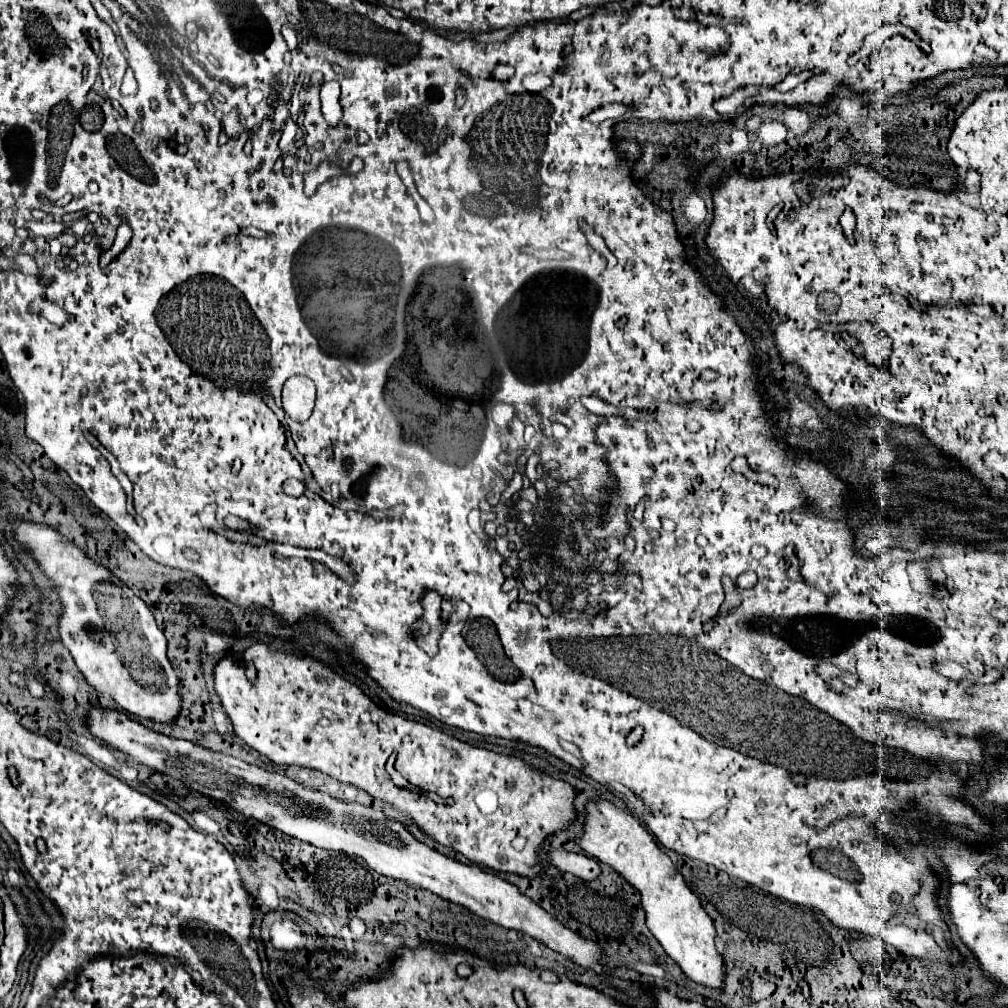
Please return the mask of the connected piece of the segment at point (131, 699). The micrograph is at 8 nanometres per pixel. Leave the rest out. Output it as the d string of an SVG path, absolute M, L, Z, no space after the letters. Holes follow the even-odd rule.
M19 523L17 539L27 543L43 573L59 585L57 591L63 601L63 617L59 621L61 641L71 651L87 683L95 691L111 695L129 715L155 723L175 723L181 711L179 677L167 659L163 631L157 627L147 605L111 571L93 563L75 545L67 545L53 527ZM83 591L89 591L89 601L83 601Z

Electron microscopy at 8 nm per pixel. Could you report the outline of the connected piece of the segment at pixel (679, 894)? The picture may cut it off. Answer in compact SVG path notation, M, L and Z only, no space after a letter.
M607 799L589 801L585 805L583 835L577 837L577 847L583 849L587 857L609 865L639 891L649 931L661 943L665 953L681 967L687 979L709 989L723 989L725 961L715 947L715 927L711 917L705 913L697 895L687 887L671 859L657 847L651 833L633 813L615 807Z

